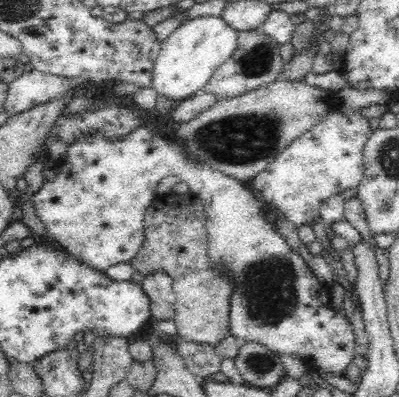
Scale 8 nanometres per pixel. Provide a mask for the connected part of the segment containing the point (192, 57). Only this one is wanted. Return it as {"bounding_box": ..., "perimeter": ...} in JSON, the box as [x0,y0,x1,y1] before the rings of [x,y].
{"bounding_box":[150,16,238,102],"perimeter":[[[200,16],[184,20],[161,45],[156,57],[150,88],[156,96],[180,102],[200,92],[213,72],[234,52],[238,33],[220,16]]]}

